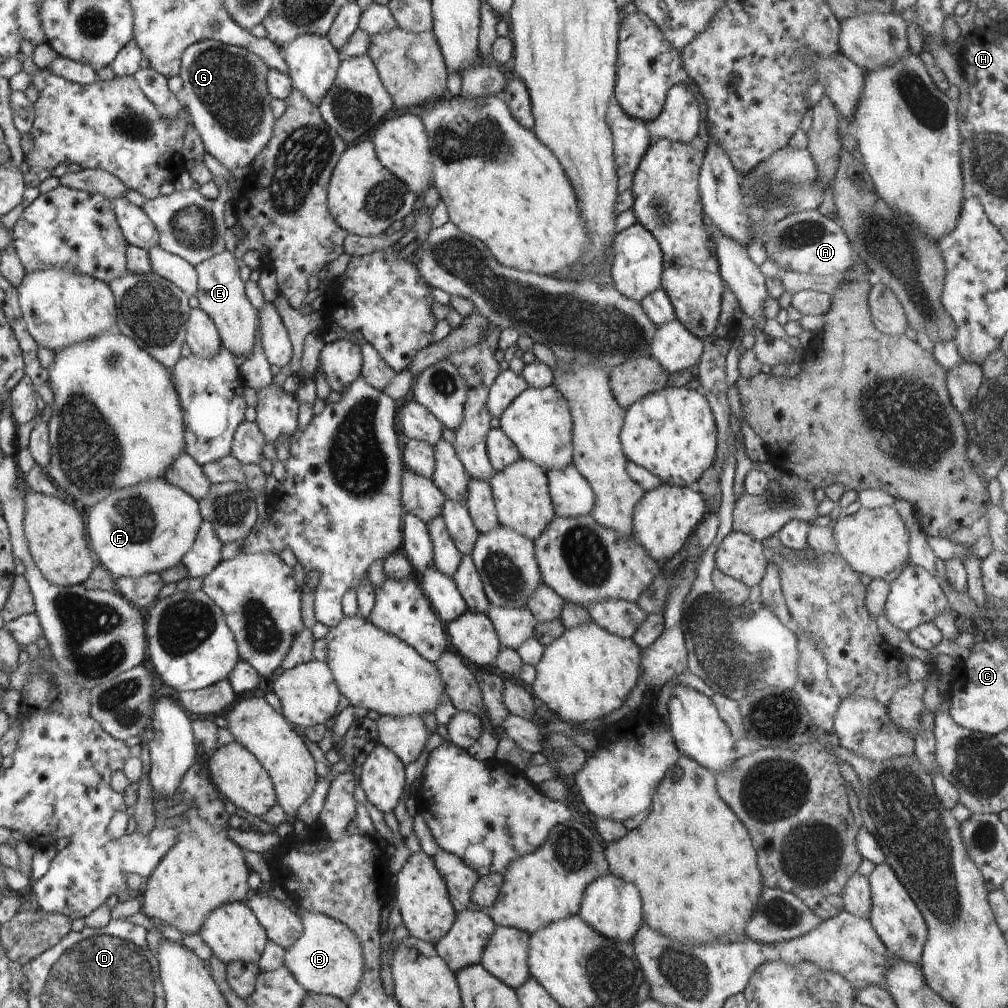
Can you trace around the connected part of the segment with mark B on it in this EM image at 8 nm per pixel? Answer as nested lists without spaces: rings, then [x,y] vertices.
[[[304,909],[301,923],[300,938],[284,951],[284,966],[309,993],[332,995],[346,1002],[358,990],[364,972],[362,944],[358,936],[341,921]]]

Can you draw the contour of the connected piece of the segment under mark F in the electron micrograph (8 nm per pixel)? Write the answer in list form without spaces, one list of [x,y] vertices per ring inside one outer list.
[[[165,477],[140,482],[130,488],[111,489],[105,494],[106,498],[102,502],[94,504],[86,511],[86,528],[90,535],[90,544],[104,569],[114,578],[138,578],[152,573],[159,574],[180,564],[184,554],[192,548],[203,521],[197,500],[188,496],[178,486],[172,486]]]

